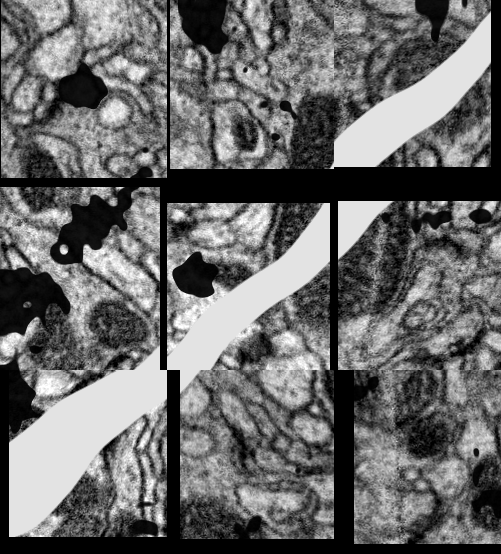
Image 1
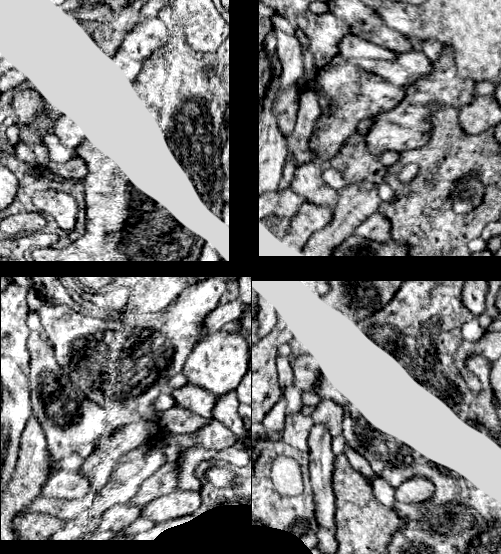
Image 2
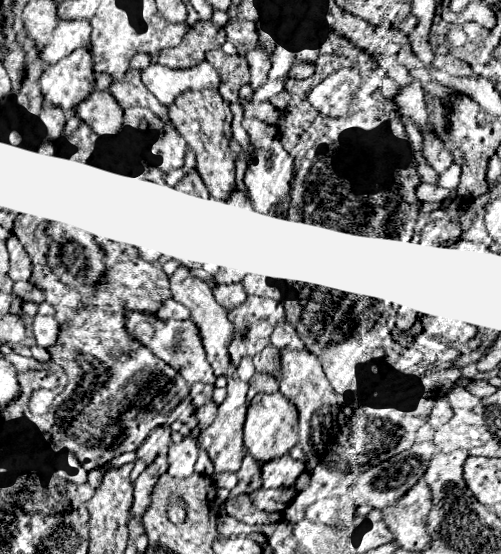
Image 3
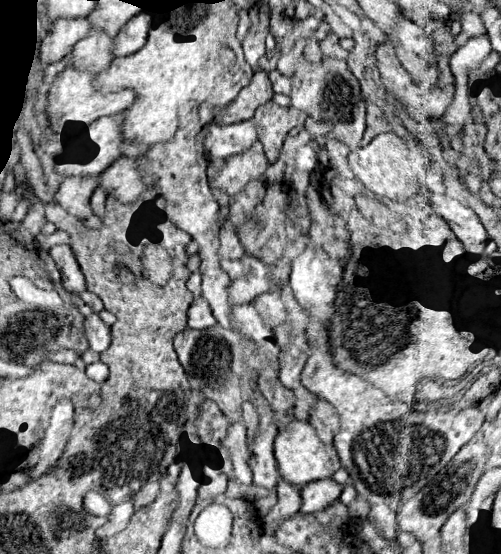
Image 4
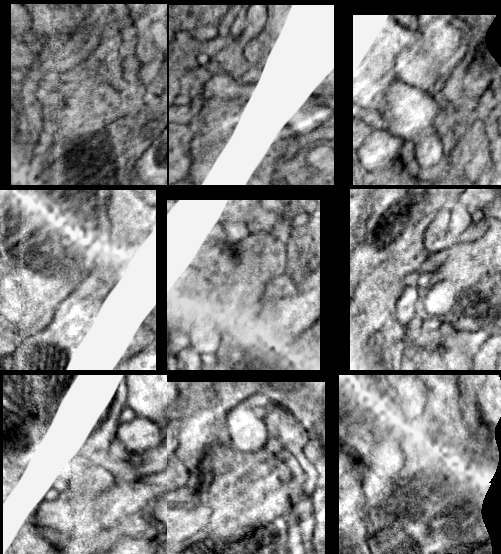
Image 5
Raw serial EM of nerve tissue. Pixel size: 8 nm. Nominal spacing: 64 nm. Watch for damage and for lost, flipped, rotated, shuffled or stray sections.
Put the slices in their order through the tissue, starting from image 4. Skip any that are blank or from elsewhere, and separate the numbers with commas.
4, 2, 3, 5, 1

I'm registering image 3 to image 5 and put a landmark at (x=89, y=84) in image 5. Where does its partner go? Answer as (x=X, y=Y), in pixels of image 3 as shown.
(x=349, y=74)

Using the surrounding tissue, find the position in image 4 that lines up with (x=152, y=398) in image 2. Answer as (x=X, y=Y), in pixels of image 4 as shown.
(x=360, y=494)

